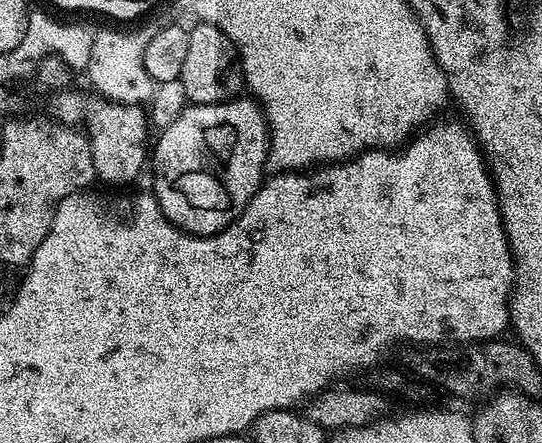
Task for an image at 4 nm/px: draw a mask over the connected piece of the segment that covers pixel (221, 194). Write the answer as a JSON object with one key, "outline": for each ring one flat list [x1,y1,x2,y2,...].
{"outline":[[238,97,229,99,226,103,186,106,179,117,175,117,175,121,171,121,171,125,164,127,158,135,161,136,158,139,156,136,155,146,151,151,151,193,157,198,161,212,182,231,191,235,215,235,225,230,241,216,249,199,263,185,269,157,269,125,260,103,252,98]]}

